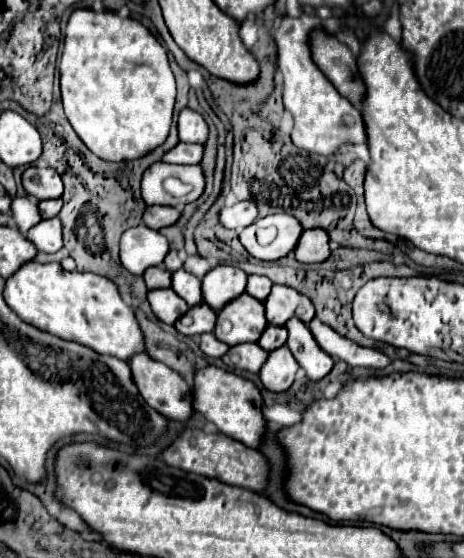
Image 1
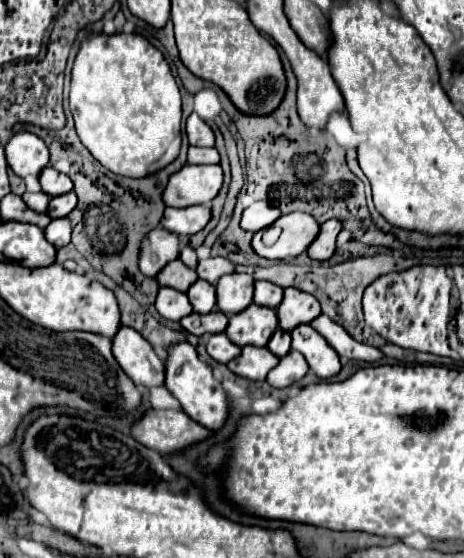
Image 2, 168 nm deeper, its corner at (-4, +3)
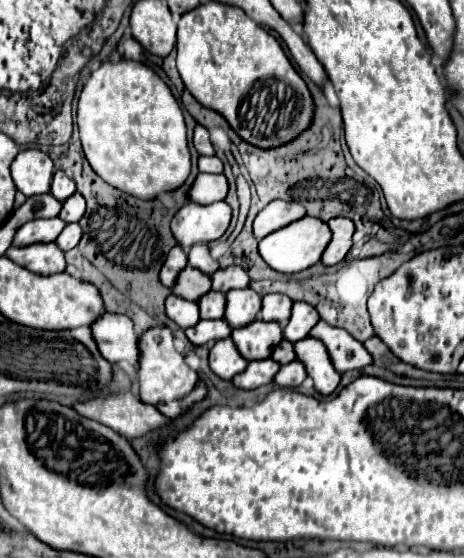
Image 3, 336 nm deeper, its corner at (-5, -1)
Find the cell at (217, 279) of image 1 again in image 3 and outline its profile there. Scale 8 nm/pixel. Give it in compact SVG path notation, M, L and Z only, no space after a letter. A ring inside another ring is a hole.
M236 288L226 294L226 314L224 318L232 328L240 328L256 320L260 312L262 298L252 288Z

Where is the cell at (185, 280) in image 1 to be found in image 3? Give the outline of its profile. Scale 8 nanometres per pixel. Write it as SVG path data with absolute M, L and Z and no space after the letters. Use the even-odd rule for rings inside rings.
M214 290L206 292L206 294L198 300L198 306L200 306L200 318L202 318L202 320L222 318L222 316L224 316L224 304L226 304L224 294L214 292Z

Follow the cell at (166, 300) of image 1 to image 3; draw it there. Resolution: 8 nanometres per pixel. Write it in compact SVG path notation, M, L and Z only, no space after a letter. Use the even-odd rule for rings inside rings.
M170 294L166 298L166 316L170 320L174 320L184 330L190 328L190 326L194 326L200 320L200 316L198 316L198 304L182 300L180 296L174 296L174 294Z

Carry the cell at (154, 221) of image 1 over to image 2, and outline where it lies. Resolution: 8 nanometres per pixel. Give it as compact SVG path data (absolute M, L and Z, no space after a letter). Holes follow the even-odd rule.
M189 206L189 208L165 208L161 226L177 236L197 234L211 220L211 206Z

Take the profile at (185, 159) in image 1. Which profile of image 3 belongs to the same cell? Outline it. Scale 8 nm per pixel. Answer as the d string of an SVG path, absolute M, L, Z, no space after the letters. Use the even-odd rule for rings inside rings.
M200 156L200 158L198 158L198 170L200 170L200 172L220 174L220 172L222 172L222 162L220 162L218 156Z

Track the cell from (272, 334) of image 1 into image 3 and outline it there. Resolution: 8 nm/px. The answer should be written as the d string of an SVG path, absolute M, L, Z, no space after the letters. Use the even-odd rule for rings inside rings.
M282 340L282 342L274 348L272 358L274 358L276 362L280 362L280 364L288 364L288 362L292 362L292 360L296 358L296 352L294 352L294 348L292 348L292 344L290 344L288 340Z

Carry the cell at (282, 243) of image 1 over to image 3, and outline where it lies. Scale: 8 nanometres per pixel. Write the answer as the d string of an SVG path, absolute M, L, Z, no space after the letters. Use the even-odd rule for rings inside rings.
M304 216L280 230L268 234L266 238L262 238L258 244L258 250L270 268L292 274L292 272L300 272L300 270L320 262L320 256L322 256L324 248L328 246L330 236L332 236L332 232L330 232L328 224L324 224L322 220L316 220L312 216Z

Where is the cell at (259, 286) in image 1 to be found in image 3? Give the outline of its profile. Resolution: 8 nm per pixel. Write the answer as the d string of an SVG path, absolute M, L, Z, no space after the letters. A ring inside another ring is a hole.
M266 294L262 298L262 320L274 320L278 324L286 324L290 318L290 308L292 308L292 300L286 294Z

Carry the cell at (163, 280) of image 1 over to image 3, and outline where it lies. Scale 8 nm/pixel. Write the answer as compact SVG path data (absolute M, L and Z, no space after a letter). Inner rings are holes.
M186 266L176 278L176 284L172 286L172 294L180 296L184 300L198 300L204 292L210 290L210 286L212 286L212 282L210 282L208 274L202 274L200 270Z

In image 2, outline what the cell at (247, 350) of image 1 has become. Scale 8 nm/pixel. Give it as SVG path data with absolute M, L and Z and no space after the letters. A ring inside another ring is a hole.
M245 346L241 356L231 360L227 364L227 368L237 374L243 376L247 380L265 380L265 376L269 374L271 368L275 368L279 362L279 358L275 354L269 352L269 348L257 348L257 346Z

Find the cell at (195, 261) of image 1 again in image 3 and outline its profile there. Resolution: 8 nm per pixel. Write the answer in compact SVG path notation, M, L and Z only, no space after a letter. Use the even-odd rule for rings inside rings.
M236 266L218 268L210 278L212 278L212 290L218 290L218 292L228 292L232 288L244 288L250 282L248 274Z

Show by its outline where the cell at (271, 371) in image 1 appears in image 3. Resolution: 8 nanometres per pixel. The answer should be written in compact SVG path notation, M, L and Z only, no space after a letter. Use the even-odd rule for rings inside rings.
M292 360L290 364L278 370L278 374L274 376L274 384L278 384L280 388L296 388L304 382L304 378L306 378L304 364L300 360Z

